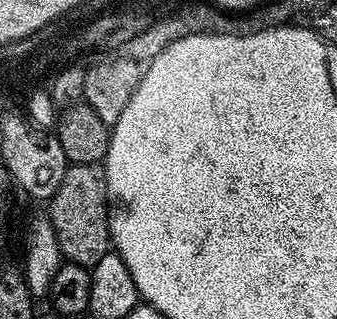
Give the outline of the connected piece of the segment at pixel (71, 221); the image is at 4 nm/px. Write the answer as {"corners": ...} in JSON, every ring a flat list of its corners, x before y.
{"corners":[[102,164,71,165,49,205,49,220,57,235,60,254,70,264,96,265,112,248,107,218,107,171]]}

